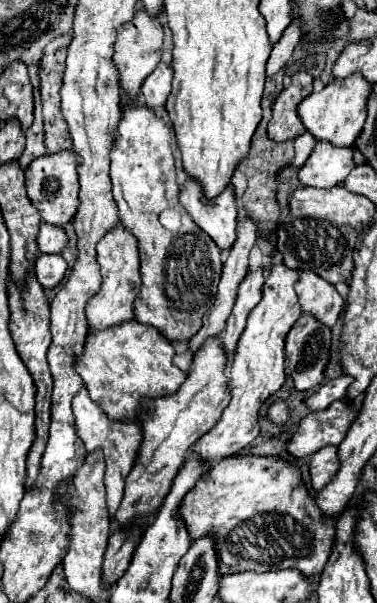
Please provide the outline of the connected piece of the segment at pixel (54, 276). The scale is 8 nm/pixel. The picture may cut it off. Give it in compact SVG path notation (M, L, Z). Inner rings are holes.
M41 254L35 260L35 276L43 288L55 288L67 270L67 262L59 254Z

